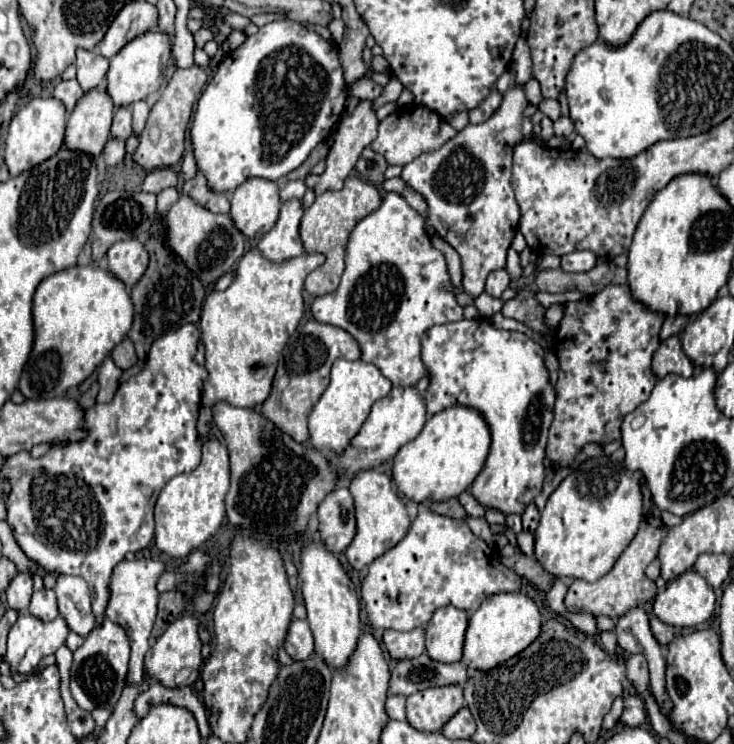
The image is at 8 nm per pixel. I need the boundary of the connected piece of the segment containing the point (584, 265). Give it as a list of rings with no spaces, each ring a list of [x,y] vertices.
[[[574,251],[562,257],[562,269],[568,273],[580,273],[580,271],[590,271],[590,267],[596,267],[598,255],[592,251]]]

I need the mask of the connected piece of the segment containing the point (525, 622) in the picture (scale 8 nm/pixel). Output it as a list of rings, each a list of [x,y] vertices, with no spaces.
[[[496,593],[470,615],[462,663],[478,671],[490,671],[490,667],[524,651],[538,637],[540,625],[538,607],[530,597],[522,593]]]

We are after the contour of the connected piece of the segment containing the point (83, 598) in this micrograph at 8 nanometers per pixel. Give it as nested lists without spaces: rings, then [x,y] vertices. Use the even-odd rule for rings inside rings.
[[[58,575],[54,593],[58,597],[58,611],[70,631],[86,637],[96,625],[96,617],[90,609],[90,591],[86,581],[82,577]]]

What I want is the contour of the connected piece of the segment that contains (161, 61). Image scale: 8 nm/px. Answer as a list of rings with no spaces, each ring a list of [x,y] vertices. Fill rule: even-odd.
[[[148,31],[134,41],[130,41],[116,57],[110,59],[110,69],[106,75],[106,93],[114,99],[114,109],[128,107],[134,101],[144,101],[148,95],[156,93],[164,81],[170,63],[170,39],[160,31]]]

